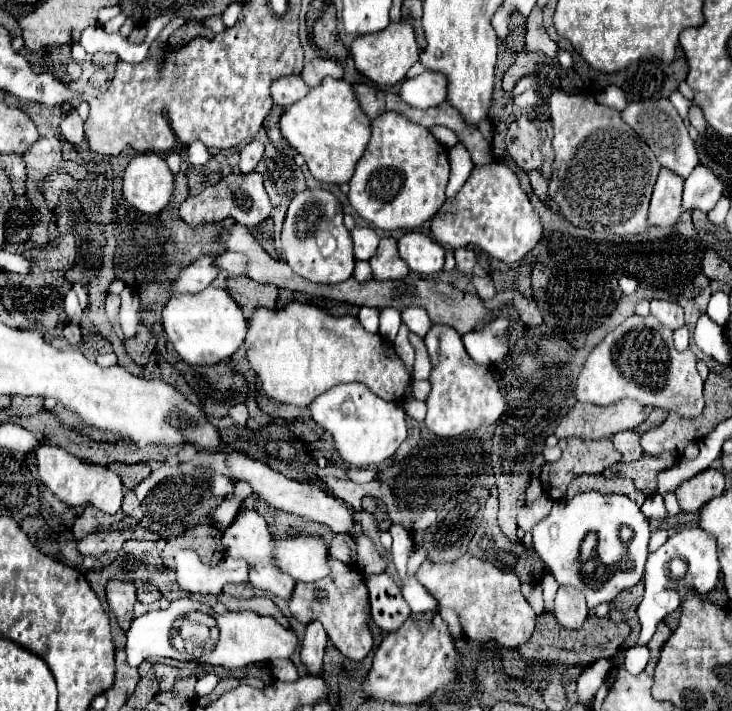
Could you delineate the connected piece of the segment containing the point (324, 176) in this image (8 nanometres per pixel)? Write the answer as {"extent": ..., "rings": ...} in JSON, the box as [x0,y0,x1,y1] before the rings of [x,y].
{"extent":[280,77,370,185],"rings":[[[328,77],[322,85],[312,87],[308,97],[284,109],[280,131],[284,139],[306,159],[316,181],[342,185],[350,181],[356,161],[362,157],[370,141],[370,119],[360,107],[354,85]]]}

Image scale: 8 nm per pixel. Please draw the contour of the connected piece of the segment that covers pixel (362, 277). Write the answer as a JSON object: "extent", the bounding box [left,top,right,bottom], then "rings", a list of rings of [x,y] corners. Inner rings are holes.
{"extent":[354,261,374,283],"rings":[[[356,261],[354,277],[356,277],[356,281],[362,281],[362,283],[374,279],[374,277],[372,277],[372,269],[370,269],[370,263],[368,263],[368,261]]]}

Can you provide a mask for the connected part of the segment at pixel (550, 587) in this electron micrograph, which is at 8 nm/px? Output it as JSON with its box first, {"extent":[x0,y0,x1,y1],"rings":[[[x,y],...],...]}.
{"extent":[542,573,558,613],"rings":[[[546,573],[542,579],[542,589],[544,589],[544,603],[546,603],[546,611],[550,613],[554,609],[554,597],[558,591],[558,583],[556,579],[552,579],[552,573]]]}

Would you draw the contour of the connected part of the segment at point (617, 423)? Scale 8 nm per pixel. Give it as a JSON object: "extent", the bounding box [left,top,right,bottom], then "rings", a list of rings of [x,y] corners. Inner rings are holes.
{"extent":[556,401,646,439],"rings":[[[616,401],[612,405],[588,405],[576,403],[562,419],[556,429],[558,439],[582,437],[582,439],[602,439],[612,437],[624,429],[636,429],[646,421],[644,405],[638,401]]]}

